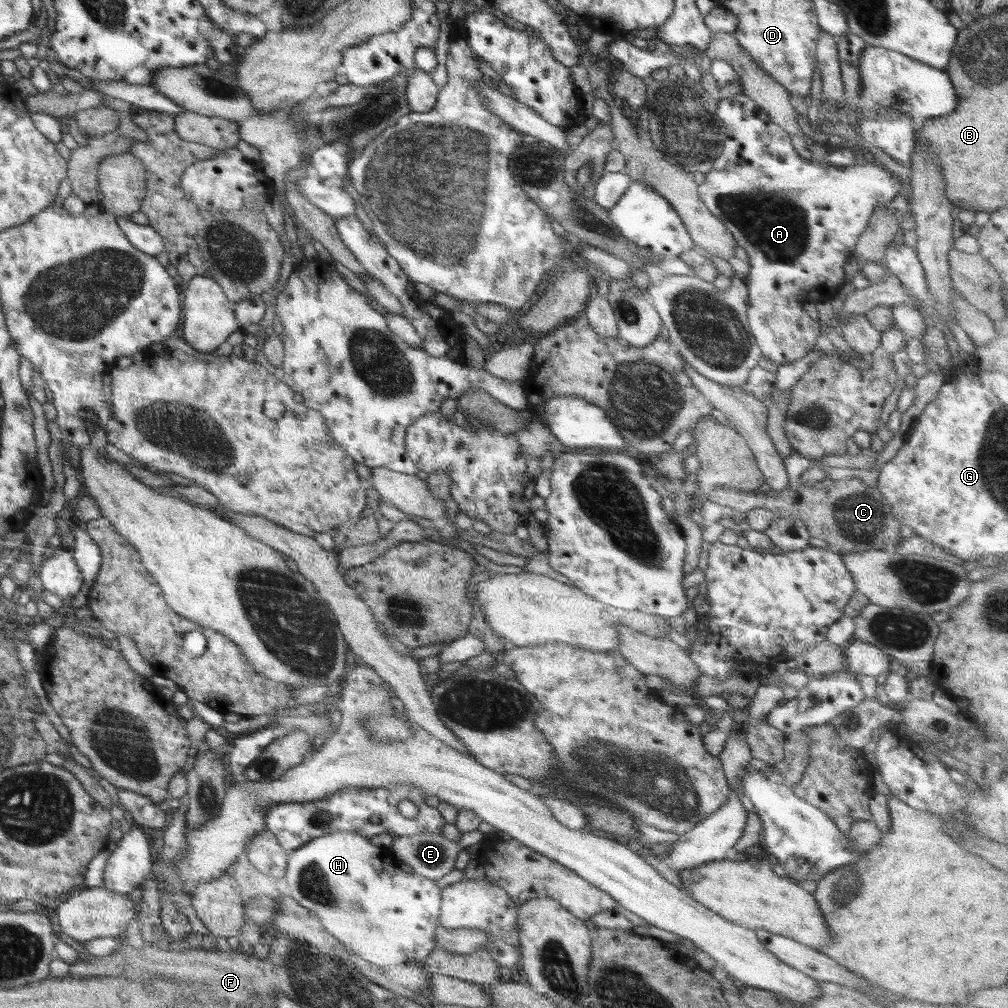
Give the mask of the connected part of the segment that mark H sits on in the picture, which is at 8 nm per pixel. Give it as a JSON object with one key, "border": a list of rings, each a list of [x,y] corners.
{"border":[[[333,832],[319,836],[318,838],[313,838],[288,854],[286,882],[288,882],[288,886],[290,886],[290,896],[292,896],[292,900],[296,900],[298,904],[302,904],[302,907],[320,917],[320,923],[324,925],[326,931],[333,937],[336,937],[340,943],[346,945],[350,951],[360,956],[360,958],[381,967],[401,965],[408,962],[421,964],[428,958],[430,951],[436,946],[436,934],[434,934],[434,931],[436,931],[436,925],[439,924],[441,888],[436,885],[435,881],[418,873],[413,872],[406,874],[405,871],[398,872],[398,870],[396,870],[396,862],[392,862],[388,856],[380,858],[380,852],[382,852],[382,847],[373,845],[370,843],[370,839],[354,832]]]}

